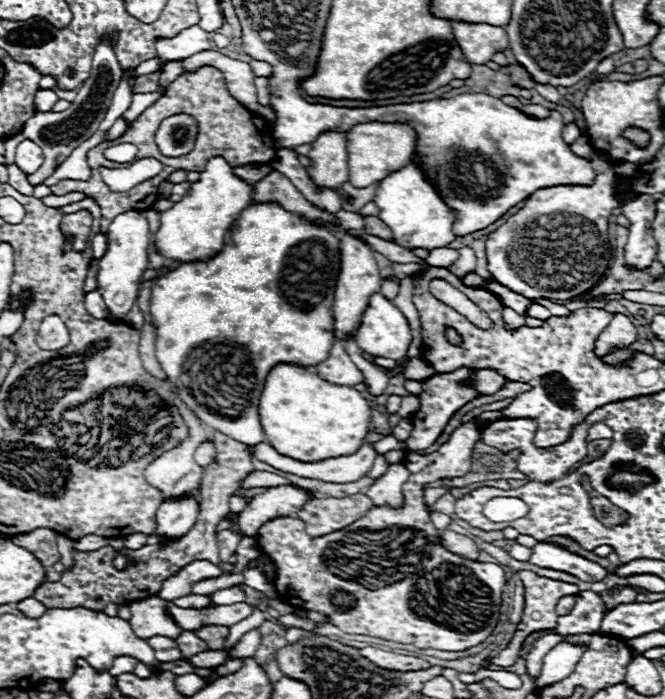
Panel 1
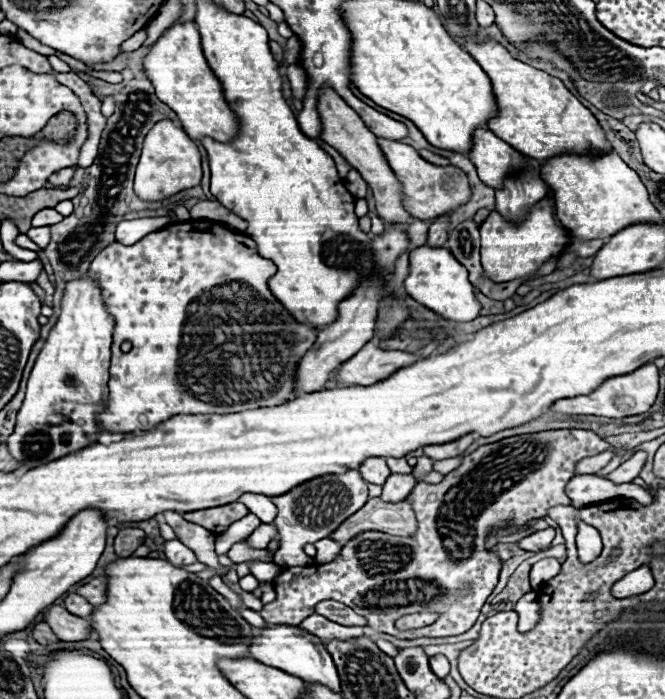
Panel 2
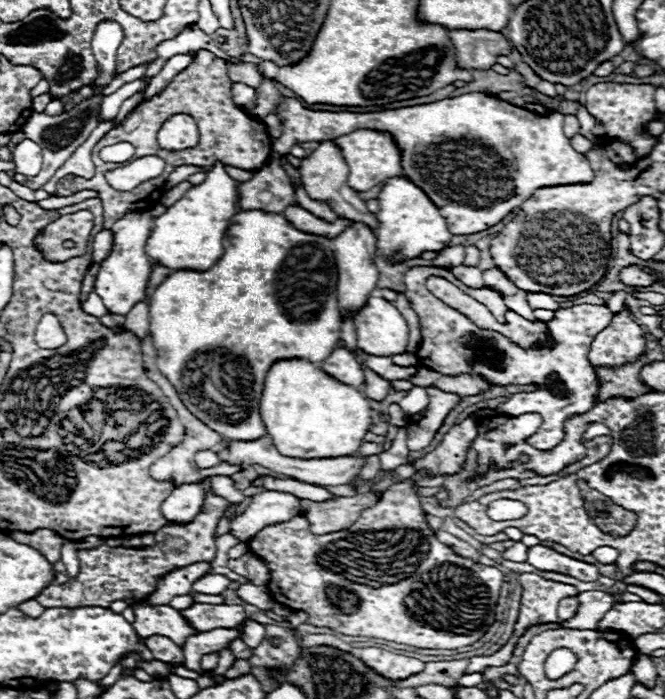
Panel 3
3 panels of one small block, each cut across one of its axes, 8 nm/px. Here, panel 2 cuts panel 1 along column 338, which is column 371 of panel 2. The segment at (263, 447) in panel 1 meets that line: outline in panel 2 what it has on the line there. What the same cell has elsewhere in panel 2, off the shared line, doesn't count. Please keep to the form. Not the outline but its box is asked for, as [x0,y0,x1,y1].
[358,456,390,484]

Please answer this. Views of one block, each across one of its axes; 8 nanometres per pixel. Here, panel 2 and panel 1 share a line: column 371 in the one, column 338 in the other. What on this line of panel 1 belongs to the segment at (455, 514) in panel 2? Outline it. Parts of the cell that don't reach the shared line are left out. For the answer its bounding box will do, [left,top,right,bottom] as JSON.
[256,420,506,652]

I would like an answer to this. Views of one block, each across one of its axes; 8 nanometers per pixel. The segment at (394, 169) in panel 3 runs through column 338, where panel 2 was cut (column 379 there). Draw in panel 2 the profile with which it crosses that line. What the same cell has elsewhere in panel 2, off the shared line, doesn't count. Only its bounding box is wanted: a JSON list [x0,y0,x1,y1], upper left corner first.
[378,138,470,220]

